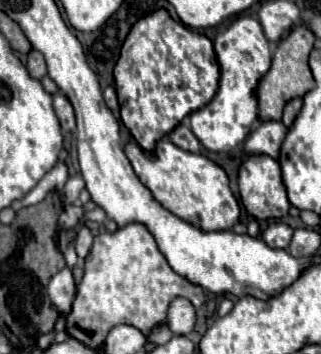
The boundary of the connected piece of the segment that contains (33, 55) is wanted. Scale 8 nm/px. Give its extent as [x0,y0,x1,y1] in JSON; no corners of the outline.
[27,50,47,80]

